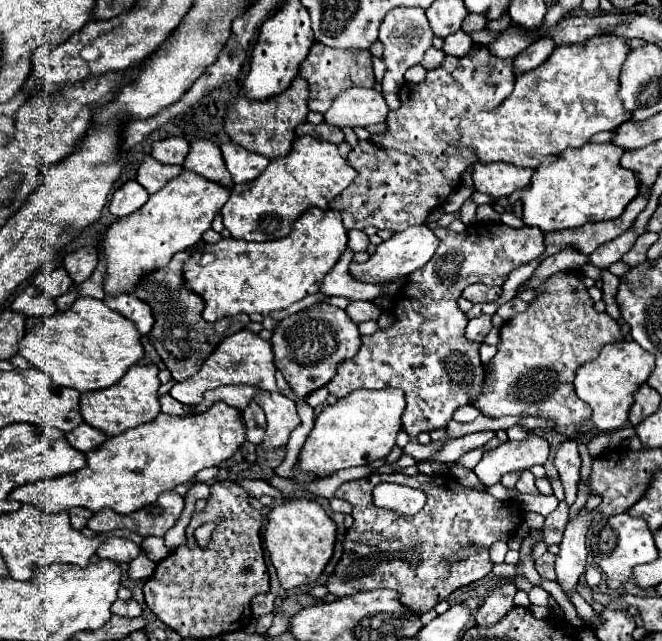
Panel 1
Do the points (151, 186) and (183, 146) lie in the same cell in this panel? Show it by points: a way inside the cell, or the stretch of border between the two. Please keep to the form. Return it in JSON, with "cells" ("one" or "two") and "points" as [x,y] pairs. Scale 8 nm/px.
{"cells":"two","points":[[149,153],[152,155],[152,158],[154,158],[154,160],[157,160],[162,164],[182,165]]}

